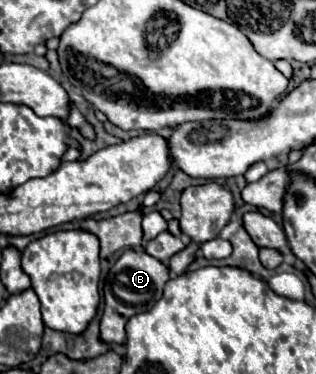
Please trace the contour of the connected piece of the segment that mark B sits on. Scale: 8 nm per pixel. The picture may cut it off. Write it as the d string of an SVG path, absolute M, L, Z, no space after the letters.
M126 250L118 258L118 262L110 268L106 284L104 284L104 314L102 314L102 320L100 320L102 340L108 342L108 344L112 344L112 342L114 344L124 344L126 342L124 324L134 314L148 312L162 298L164 284L168 282L168 278L170 278L168 266L162 264L160 260L148 256L144 250L140 250L140 252Z

